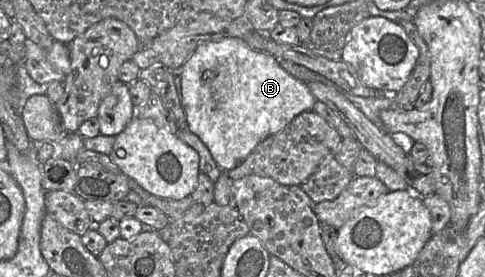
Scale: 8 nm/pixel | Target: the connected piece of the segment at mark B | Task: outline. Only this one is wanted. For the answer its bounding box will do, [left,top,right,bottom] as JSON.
[180,38,317,171]

